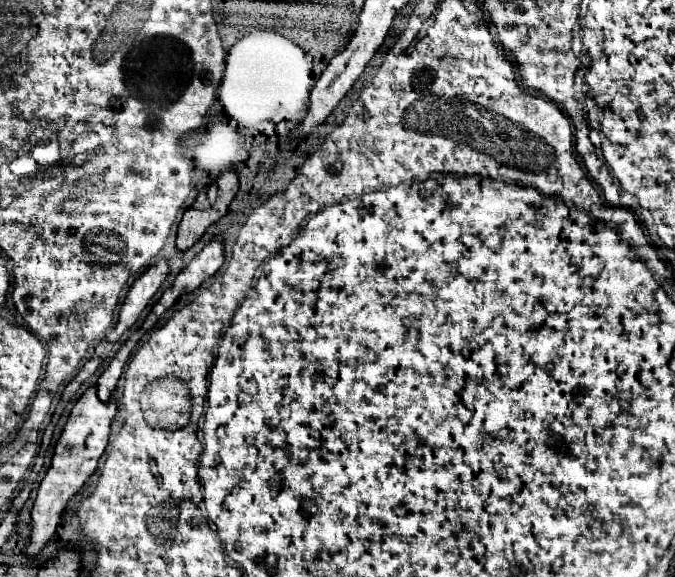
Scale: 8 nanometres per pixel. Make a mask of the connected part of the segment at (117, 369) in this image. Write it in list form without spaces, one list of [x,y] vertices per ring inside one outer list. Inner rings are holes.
[[[126,341],[126,343],[122,345],[122,349],[116,353],[116,357],[110,361],[110,365],[106,367],[106,371],[102,373],[102,377],[98,379],[98,397],[100,397],[100,399],[104,399],[104,401],[110,399],[110,395],[112,395],[112,391],[114,391],[118,379],[120,379],[122,367],[124,367],[124,363],[126,363],[132,347],[134,347],[134,343],[136,343],[136,341]]]

